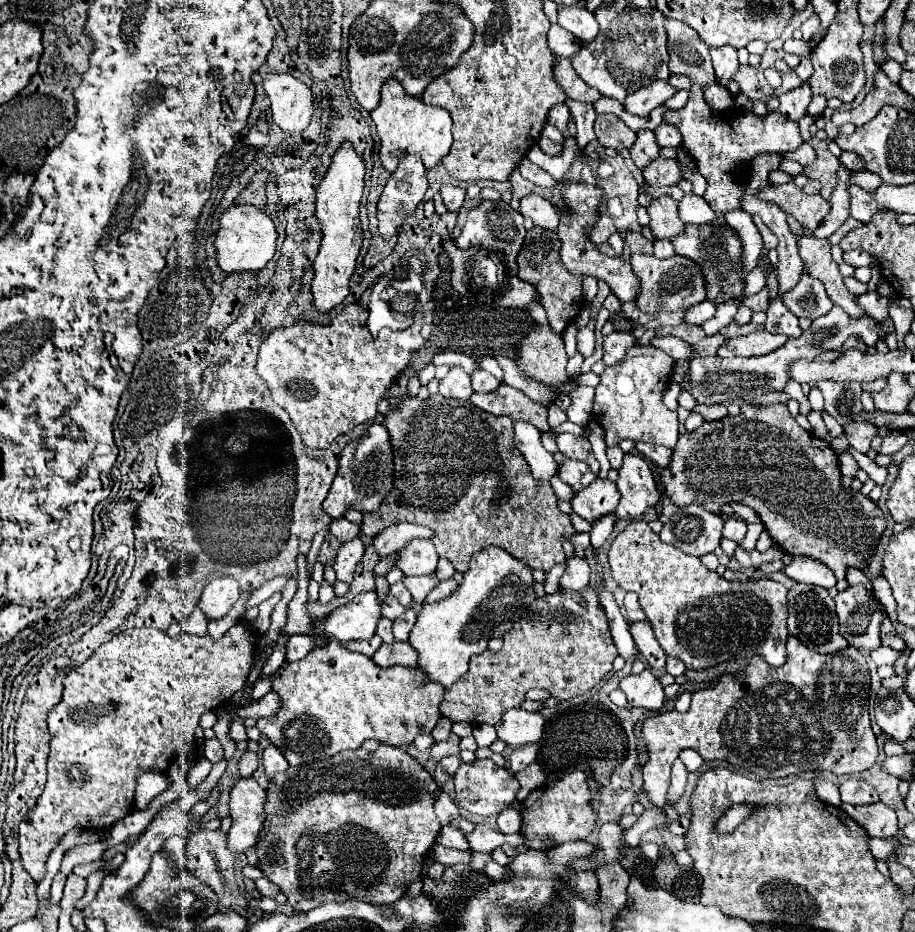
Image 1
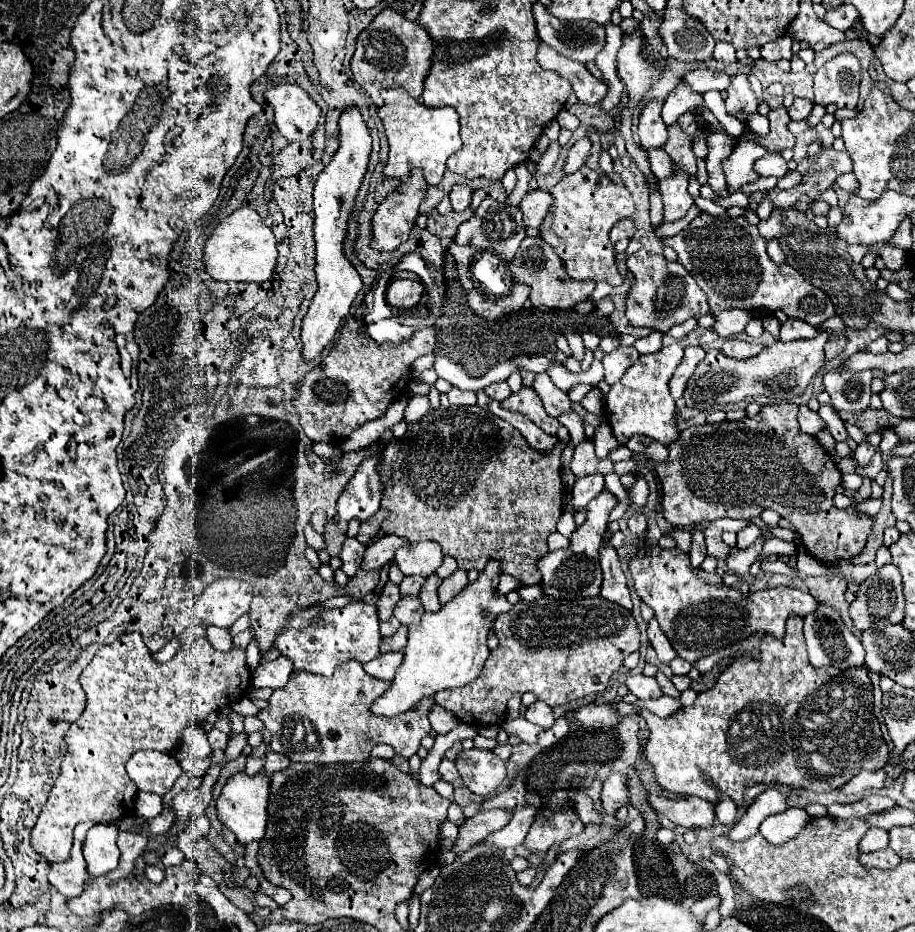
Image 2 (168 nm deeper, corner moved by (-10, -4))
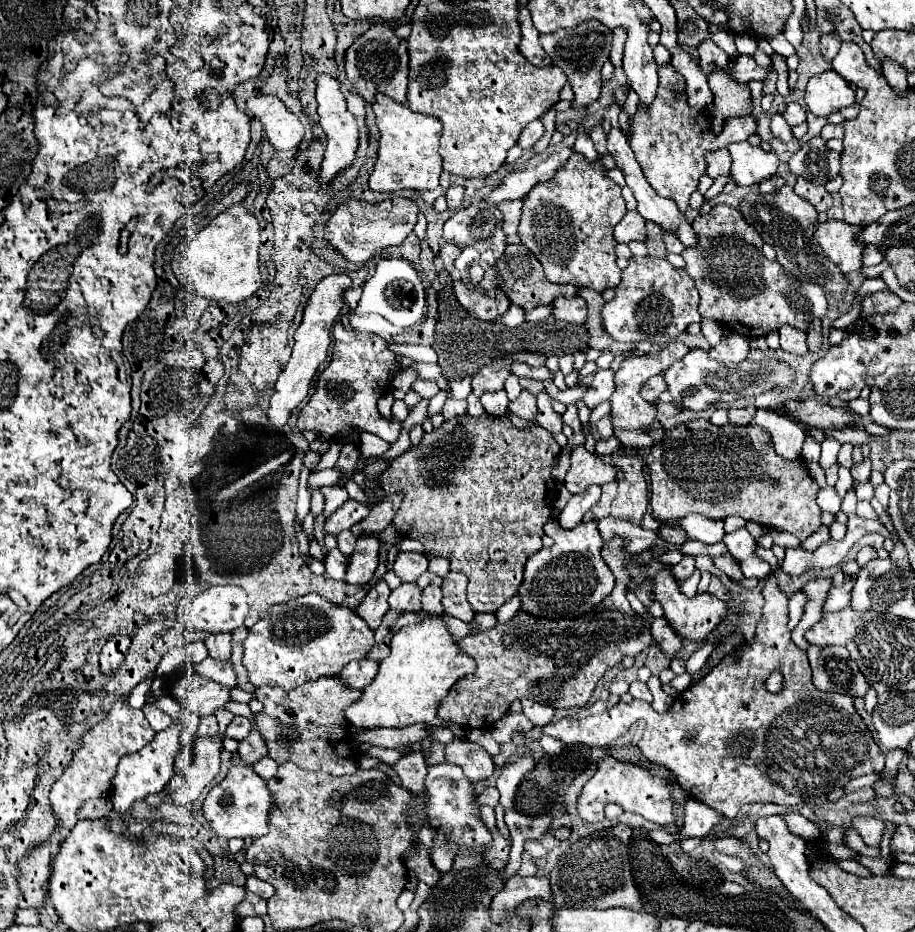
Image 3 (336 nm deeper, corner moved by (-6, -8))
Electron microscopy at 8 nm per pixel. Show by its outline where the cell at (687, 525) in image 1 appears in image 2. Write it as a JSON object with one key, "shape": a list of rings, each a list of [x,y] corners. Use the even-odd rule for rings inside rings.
{"shape":[[[696,530],[696,532],[692,532],[692,548],[690,548],[688,556],[690,556],[690,562],[692,562],[692,566],[694,566],[694,568],[698,568],[698,566],[702,564],[702,560],[706,558],[706,544],[704,544],[704,536],[702,536],[698,530]]]}

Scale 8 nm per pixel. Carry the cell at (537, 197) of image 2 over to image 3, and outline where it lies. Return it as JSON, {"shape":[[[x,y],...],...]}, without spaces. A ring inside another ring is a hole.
{"shape":[[[514,200],[514,202],[500,202],[498,208],[504,214],[504,232],[506,234],[516,234],[518,232],[518,224],[522,218],[522,200]]]}

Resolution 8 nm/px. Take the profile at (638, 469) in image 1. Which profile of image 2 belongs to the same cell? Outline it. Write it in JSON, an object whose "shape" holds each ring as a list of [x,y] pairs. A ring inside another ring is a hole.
{"shape":[[[638,476],[636,484],[634,484],[632,490],[630,490],[630,500],[632,500],[636,506],[640,506],[640,508],[646,504],[646,500],[648,500],[648,484],[646,484],[644,478]]]}

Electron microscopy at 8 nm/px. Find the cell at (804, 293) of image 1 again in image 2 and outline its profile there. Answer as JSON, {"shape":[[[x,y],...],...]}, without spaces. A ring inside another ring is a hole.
{"shape":[[[700,212],[680,234],[666,238],[664,244],[678,252],[678,262],[694,276],[702,292],[708,296],[712,314],[742,308],[772,316],[776,310],[782,310],[786,316],[800,318],[814,328],[836,314],[830,298],[814,288],[798,270],[790,264],[776,264],[770,260],[766,240],[746,216],[732,218],[728,214],[710,216]]]}

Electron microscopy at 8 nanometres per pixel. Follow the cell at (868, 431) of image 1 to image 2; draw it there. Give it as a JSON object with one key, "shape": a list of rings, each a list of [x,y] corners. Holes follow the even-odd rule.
{"shape":[[[860,444],[854,452],[854,460],[860,464],[860,466],[868,466],[872,456],[876,454],[876,448],[872,448],[870,444]]]}

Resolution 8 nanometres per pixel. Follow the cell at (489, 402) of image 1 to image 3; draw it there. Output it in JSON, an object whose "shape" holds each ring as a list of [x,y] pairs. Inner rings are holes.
{"shape":[[[522,390],[522,394],[508,404],[508,410],[524,420],[534,420],[536,418],[536,396],[530,394],[528,390]]]}

